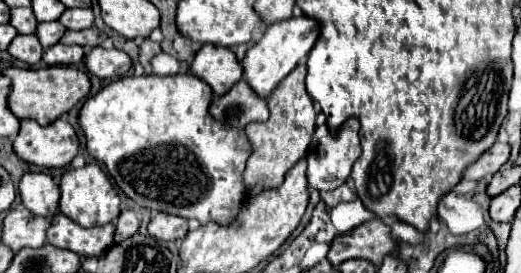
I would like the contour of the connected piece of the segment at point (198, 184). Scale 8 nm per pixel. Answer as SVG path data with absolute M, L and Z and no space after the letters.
M173 74L173 76L125 76L125 78L119 78L111 84L107 84L105 88L101 88L95 96L89 96L83 104L83 108L79 110L79 126L87 138L87 152L101 164L105 164L107 172L111 174L111 178L115 180L115 184L133 200L137 202L139 206L145 206L145 208L153 208L153 210L159 210L159 212L167 212L167 214L175 214L175 216L183 216L183 218L197 218L201 224L207 224L207 222L219 222L219 224L229 224L241 210L241 202L245 198L245 186L243 186L243 170L245 170L245 162L251 154L251 146L249 146L249 140L245 136L243 130L237 130L237 128L231 128L231 126L225 126L217 120L213 120L207 112L209 108L209 102L211 102L211 88L197 76L193 74Z

